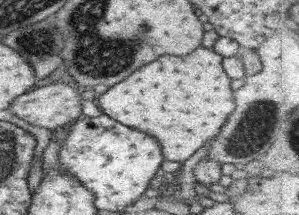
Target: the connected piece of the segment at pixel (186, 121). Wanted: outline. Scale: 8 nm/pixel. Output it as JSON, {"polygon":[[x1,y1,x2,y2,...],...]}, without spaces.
{"polygon":[[203,47,185,57,157,57,107,89,97,101,102,114,159,139,163,159,178,162,189,159,207,139,213,139,233,111,233,91,221,69,221,57]]}

